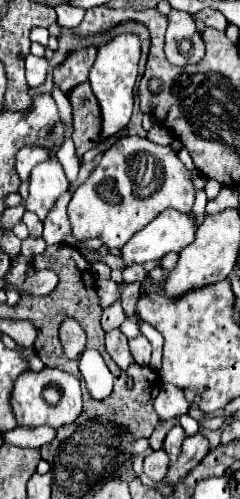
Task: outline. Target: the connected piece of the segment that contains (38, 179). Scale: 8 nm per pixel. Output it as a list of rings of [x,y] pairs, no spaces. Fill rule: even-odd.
[[[50,156],[42,164],[38,164],[30,172],[28,184],[30,186],[28,186],[28,198],[24,200],[24,208],[28,212],[34,212],[40,220],[46,218],[48,210],[54,206],[58,196],[68,190],[68,180],[56,156]]]

